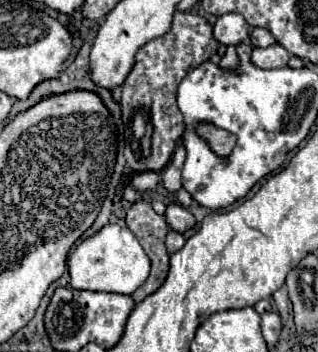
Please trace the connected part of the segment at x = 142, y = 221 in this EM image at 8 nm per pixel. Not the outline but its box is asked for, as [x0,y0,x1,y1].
[125,199,169,303]

